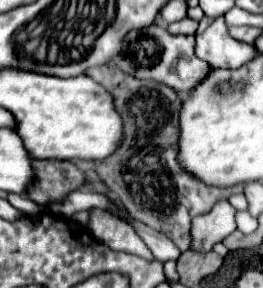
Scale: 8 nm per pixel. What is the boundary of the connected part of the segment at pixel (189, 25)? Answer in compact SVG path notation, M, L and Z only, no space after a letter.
M184 17L184 19L174 21L174 23L168 25L168 31L172 35L194 35L196 29L198 29L198 21L194 21L190 17Z

